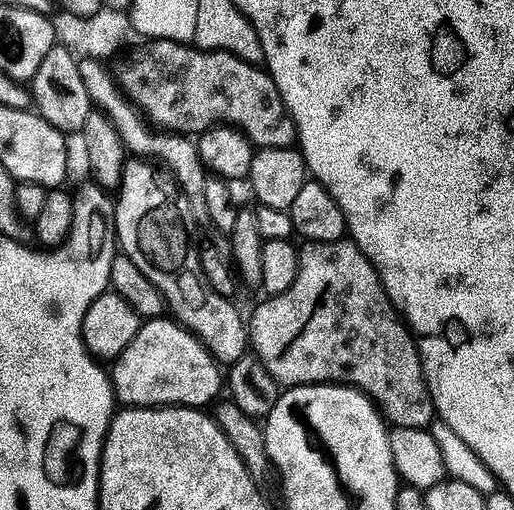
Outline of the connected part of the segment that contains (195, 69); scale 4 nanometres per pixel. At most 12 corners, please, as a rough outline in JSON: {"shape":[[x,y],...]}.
{"shape":[[149,39],[112,77],[166,134],[240,129],[291,149],[275,79],[235,54]]}

